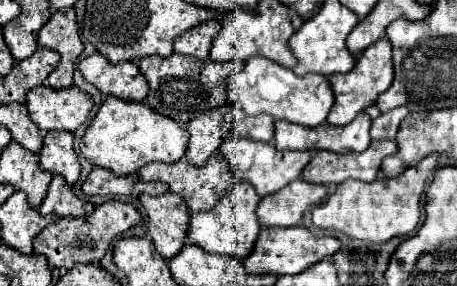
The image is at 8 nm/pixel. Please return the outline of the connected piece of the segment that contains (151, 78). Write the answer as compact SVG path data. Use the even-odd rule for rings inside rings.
M148 55L140 59L140 73L146 77L150 91L144 99L156 113L176 121L180 127L184 127L190 119L198 117L198 113L204 113L206 109L216 109L226 103L226 85L228 77L232 77L236 71L242 69L240 61L226 61L226 63L214 63L210 59L202 61L190 55Z

